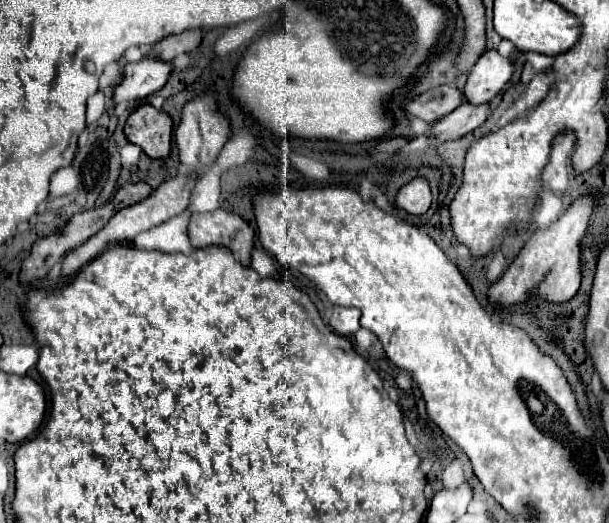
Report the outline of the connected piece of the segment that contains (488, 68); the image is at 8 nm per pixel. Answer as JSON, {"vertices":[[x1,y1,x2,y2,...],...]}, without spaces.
{"vertices":[[494,49,486,51,478,59,478,65,472,69,466,81,466,89,464,89,466,101,472,105,490,103,510,81,512,73,514,73,514,65,510,59,502,57]]}

